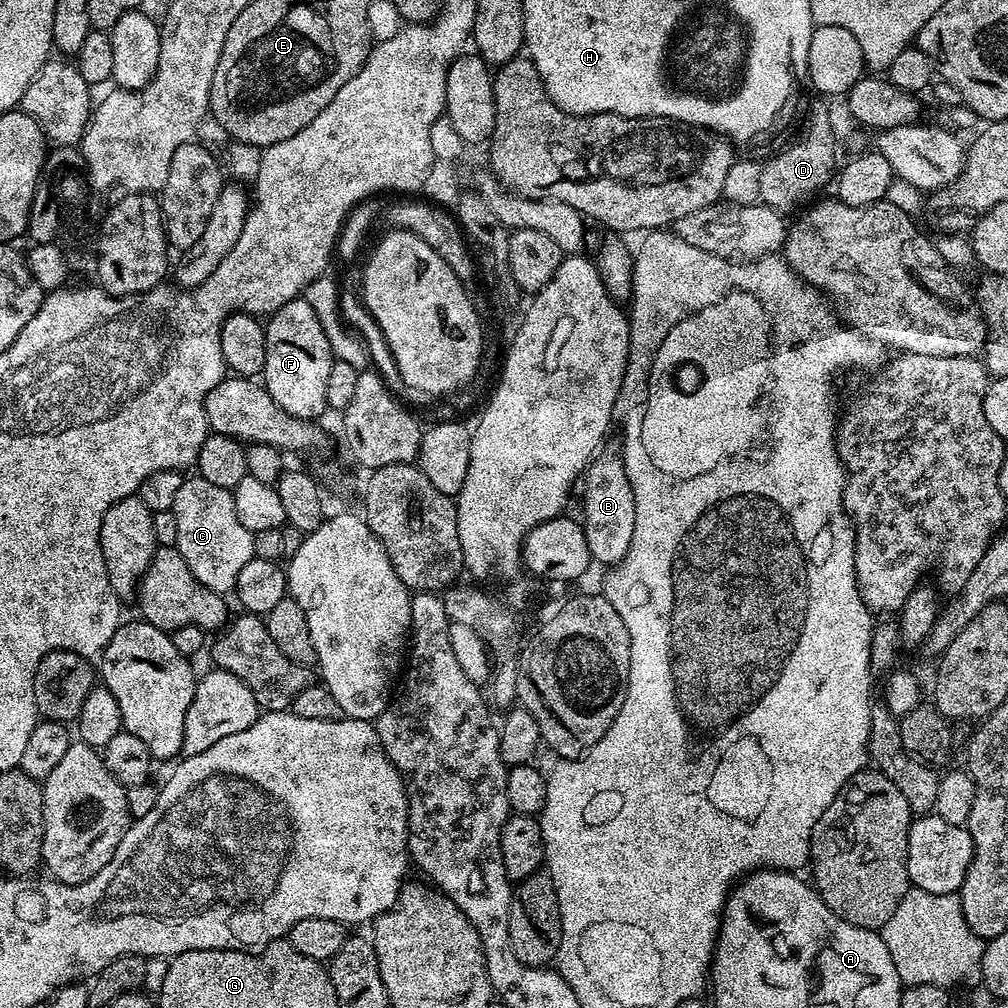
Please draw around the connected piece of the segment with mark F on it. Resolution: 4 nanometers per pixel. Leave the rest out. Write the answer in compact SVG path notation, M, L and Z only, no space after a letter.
M304 298L286 302L267 317L264 330L266 362L262 373L264 389L286 414L309 422L326 412L326 381L334 359L326 330L318 314Z

